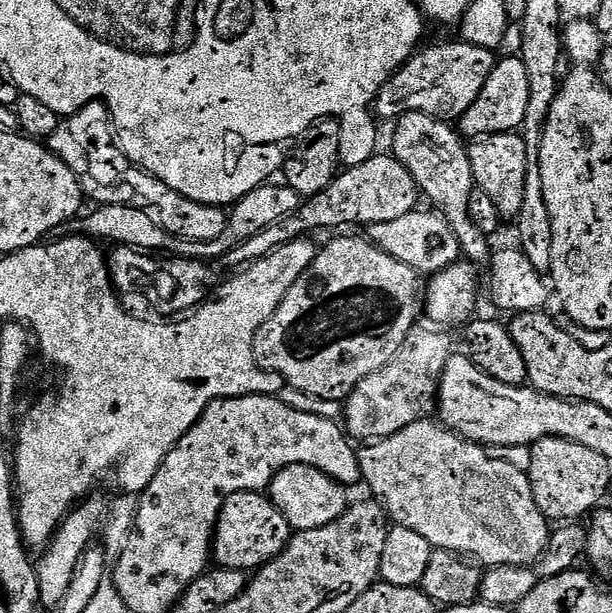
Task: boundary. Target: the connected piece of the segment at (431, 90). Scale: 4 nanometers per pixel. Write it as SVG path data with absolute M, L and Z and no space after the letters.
M464 40L422 47L389 78L374 102L380 119L396 121L404 114L427 114L441 121L455 122L478 99L491 74L497 56L494 51Z

